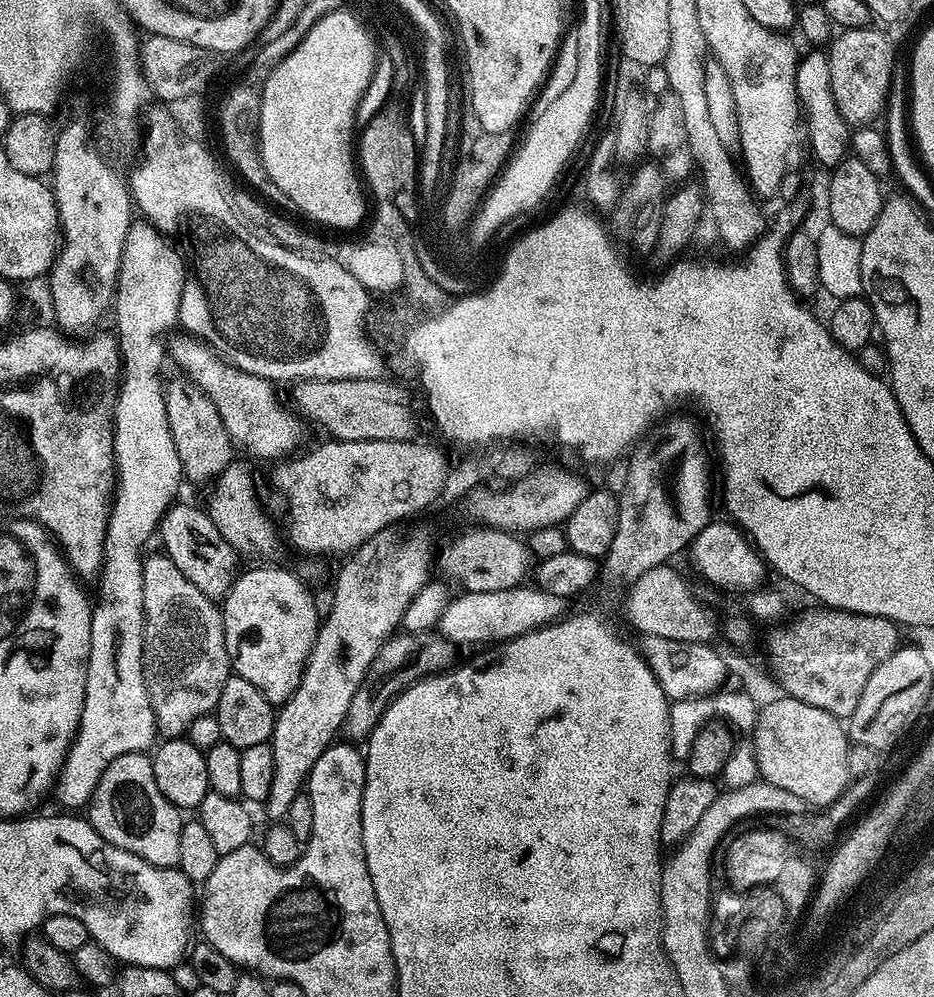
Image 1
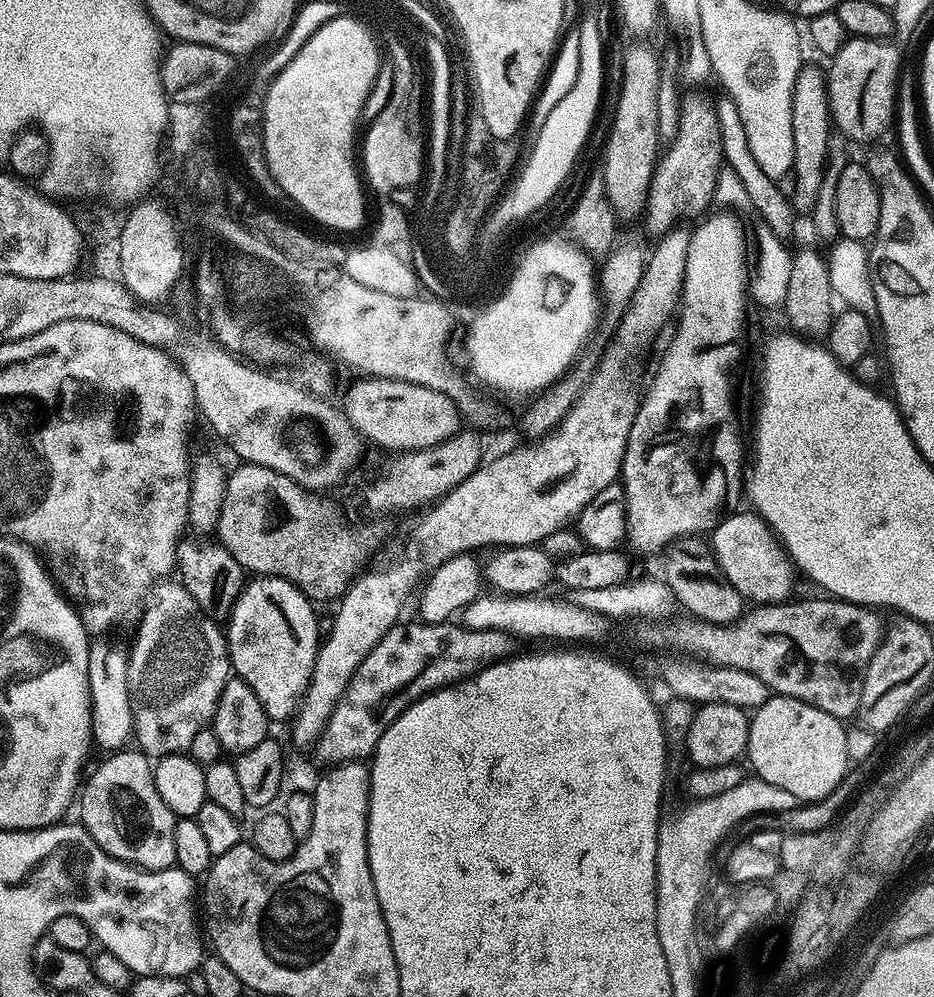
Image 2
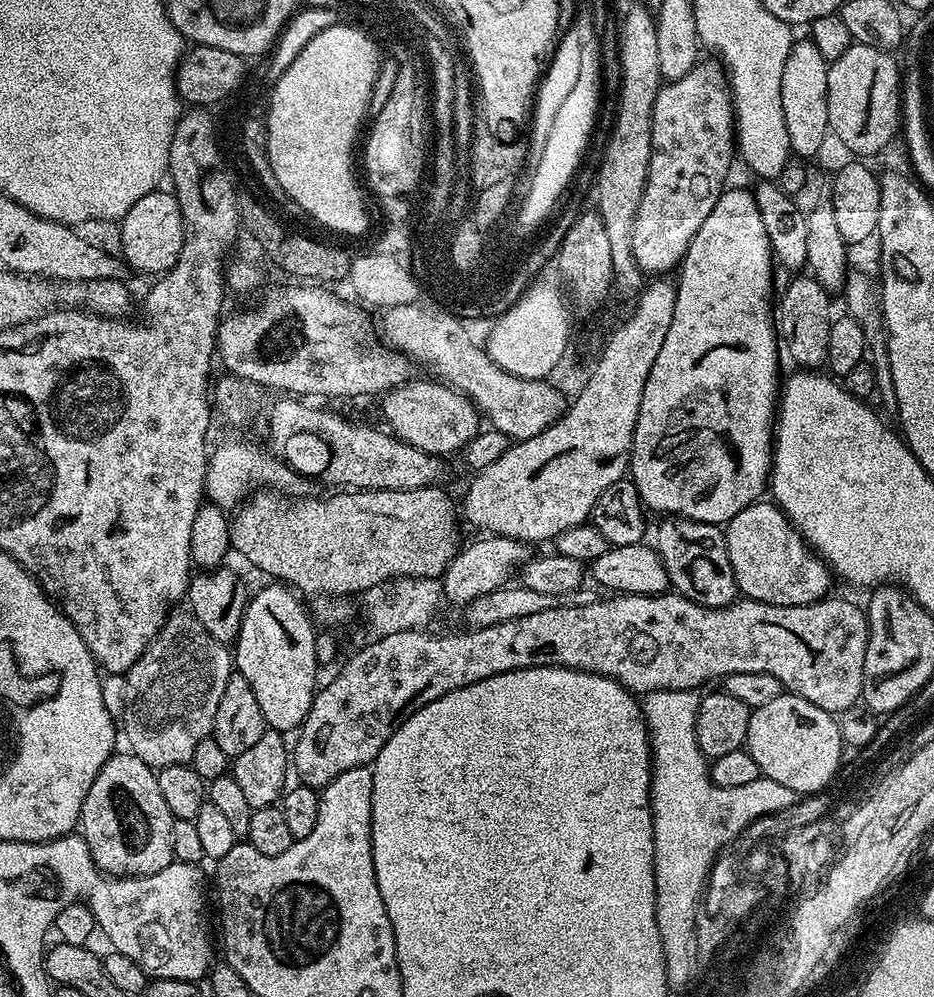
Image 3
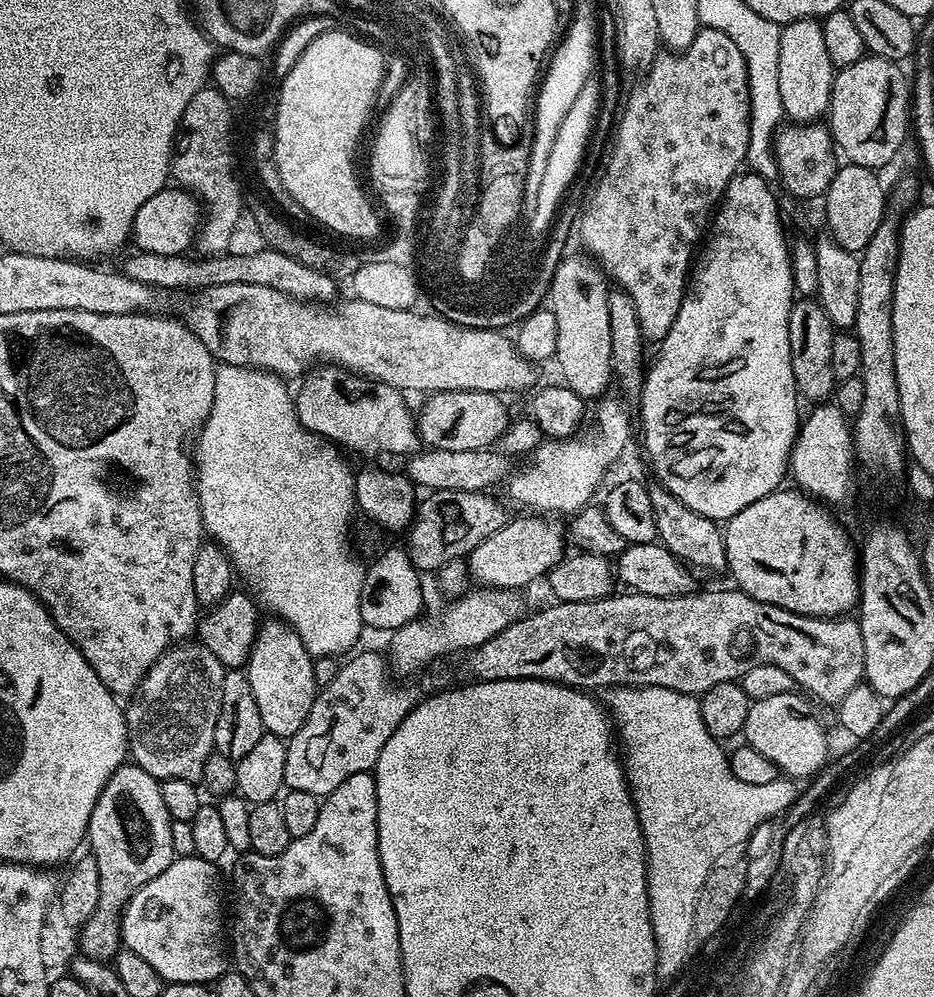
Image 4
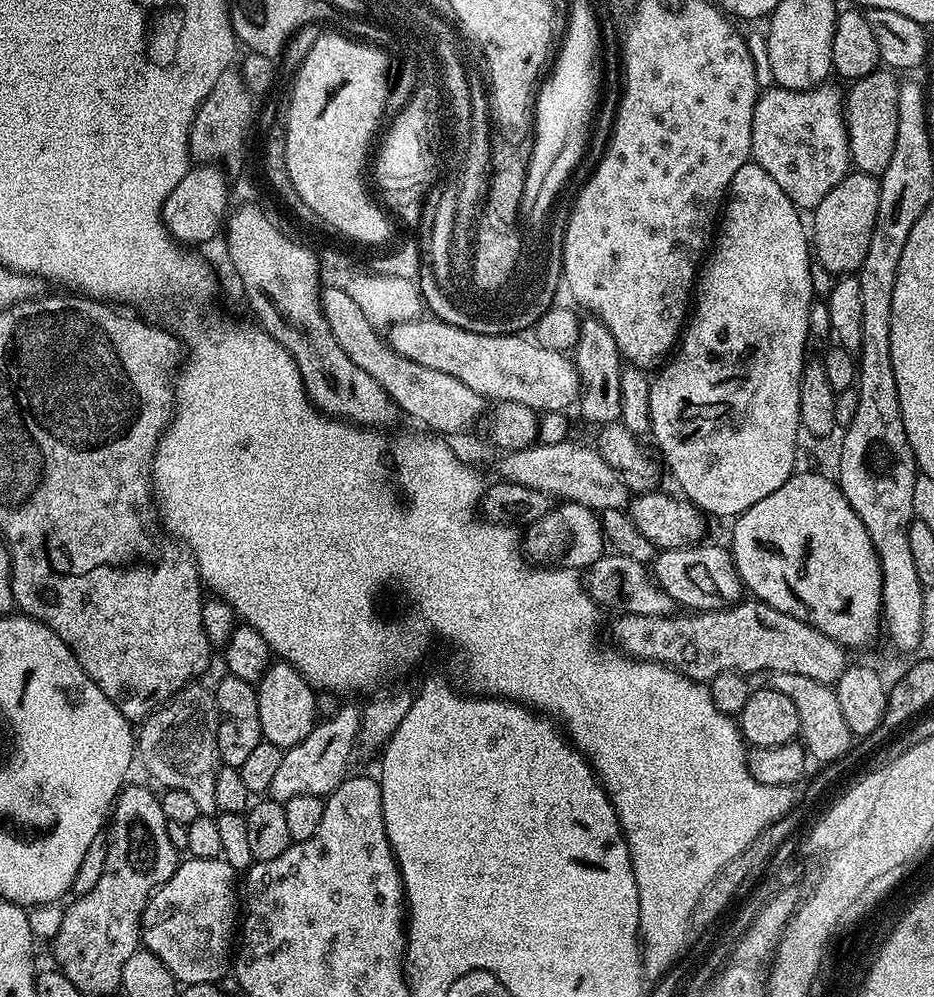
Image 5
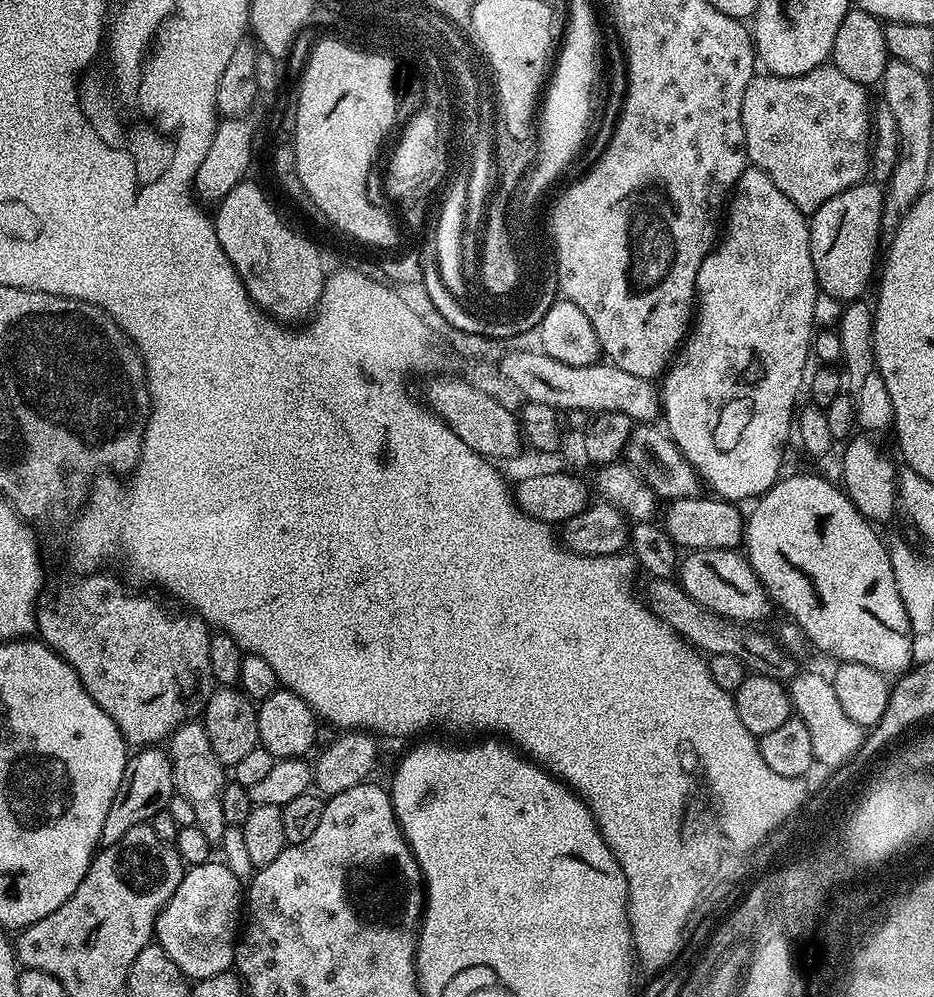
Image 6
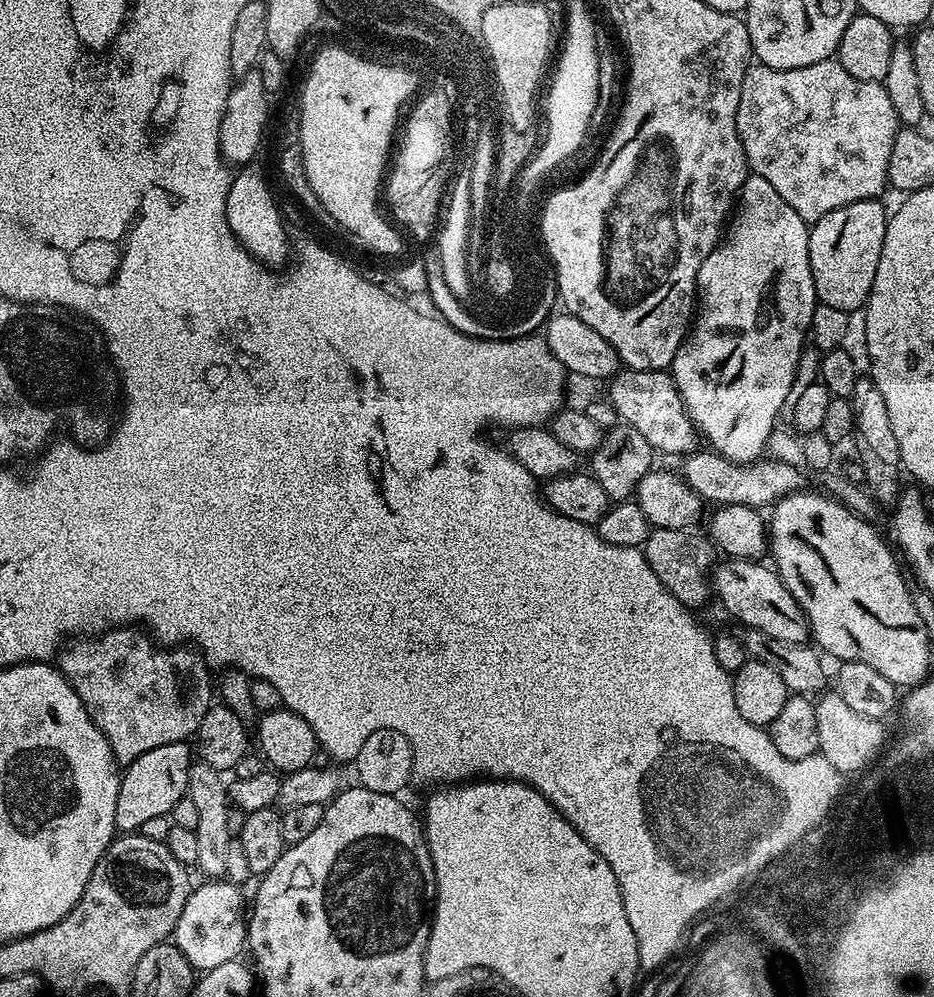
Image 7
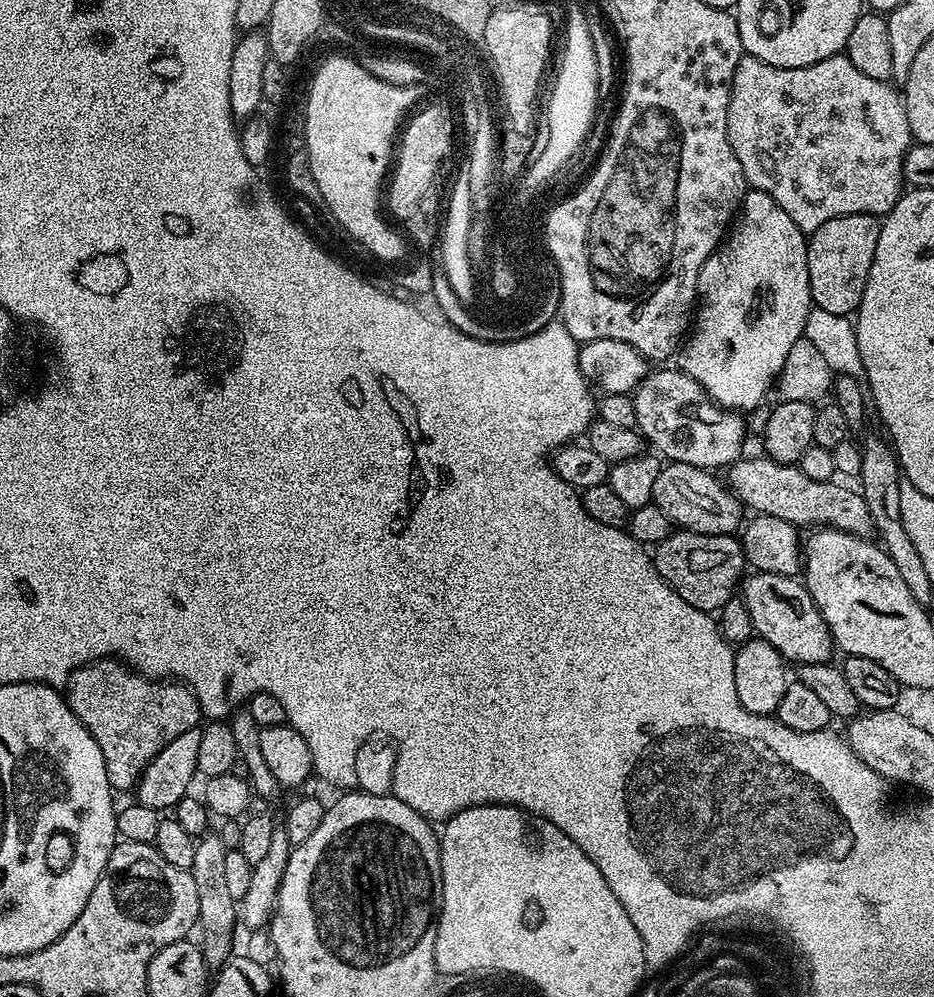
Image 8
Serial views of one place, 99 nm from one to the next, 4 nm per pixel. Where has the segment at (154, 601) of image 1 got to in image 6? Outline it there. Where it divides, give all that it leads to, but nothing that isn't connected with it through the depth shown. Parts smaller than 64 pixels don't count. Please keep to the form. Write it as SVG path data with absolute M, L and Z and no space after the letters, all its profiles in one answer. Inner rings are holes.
M189 722L177 728L166 741L166 751L168 760L172 763L175 795L190 802L190 807L194 809L194 824L198 826L198 830L202 830L206 838L219 842L224 831L230 827L222 814L222 790L226 783L226 766L218 762L218 754L214 754L214 746L210 746L210 738L203 723Z

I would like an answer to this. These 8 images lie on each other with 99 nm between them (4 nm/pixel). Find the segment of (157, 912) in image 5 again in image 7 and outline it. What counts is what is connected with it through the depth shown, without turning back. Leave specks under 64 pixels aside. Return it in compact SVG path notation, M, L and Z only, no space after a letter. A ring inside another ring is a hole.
M212 878L188 893L182 918L178 918L174 943L191 962L193 969L207 970L237 959L246 948L246 900L237 885L224 878Z

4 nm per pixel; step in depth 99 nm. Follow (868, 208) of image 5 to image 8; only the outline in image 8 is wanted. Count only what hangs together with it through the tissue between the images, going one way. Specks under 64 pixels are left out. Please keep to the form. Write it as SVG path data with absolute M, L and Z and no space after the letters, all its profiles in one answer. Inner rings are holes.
M846 214L830 218L808 237L808 277L812 303L827 313L851 317L862 302L866 278L874 262L881 221L870 214Z

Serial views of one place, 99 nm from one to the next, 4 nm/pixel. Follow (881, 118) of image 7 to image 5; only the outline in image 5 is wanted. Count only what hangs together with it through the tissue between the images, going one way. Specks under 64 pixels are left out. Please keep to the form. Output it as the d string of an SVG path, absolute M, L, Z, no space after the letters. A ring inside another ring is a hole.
M825 82L806 90L772 86L761 91L754 106L751 159L801 210L814 210L852 168L844 124L845 97L830 85Z

